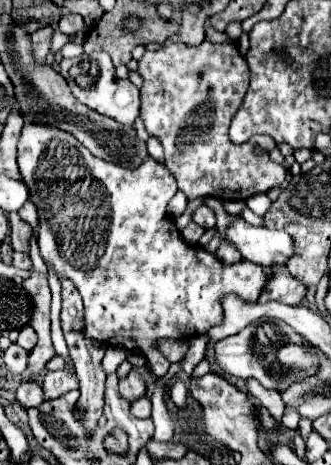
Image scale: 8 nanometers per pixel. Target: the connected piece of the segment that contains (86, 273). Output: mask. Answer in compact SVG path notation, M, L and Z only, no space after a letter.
M26 126L22 130L22 136L20 136L20 142L18 142L18 166L20 166L20 174L22 174L22 180L24 184L28 186L30 190L30 200L34 202L34 206L38 208L38 248L40 248L40 254L44 258L44 262L48 266L54 268L56 276L60 280L68 278L80 292L82 296L82 302L84 302L84 330L82 334L86 338L92 338L100 344L106 344L106 346L118 346L118 348L124 348L124 350L130 350L130 352L138 352L146 358L146 366L148 370L162 378L168 368L170 368L170 362L162 356L160 350L156 350L156 342L162 340L162 338L172 338L172 340L182 340L182 338L190 338L194 334L204 334L208 328L212 326L220 326L220 322L224 322L224 308L222 308L222 300L228 296L228 294L236 294L242 302L256 302L258 296L262 294L262 290L266 288L266 284L272 280L272 274L270 270L266 270L264 266L260 264L252 264L248 260L242 260L240 264L224 264L220 262L212 252L204 250L202 246L196 246L192 248L190 244L184 242L184 238L180 236L176 224L172 220L168 220L168 214L166 214L166 206L168 202L172 200L174 192L178 190L176 188L176 180L172 178L172 174L168 174L168 168L154 160L152 156L148 156L138 168L130 170L130 168L122 168L122 166L116 166L112 162L106 162L106 160L100 160L96 156L92 156L76 138L72 138L70 134L64 134L62 130L52 130L48 126Z

